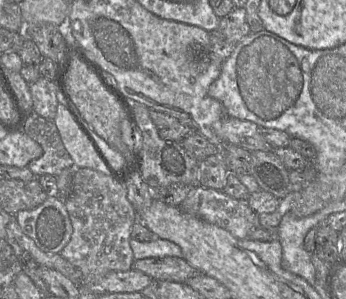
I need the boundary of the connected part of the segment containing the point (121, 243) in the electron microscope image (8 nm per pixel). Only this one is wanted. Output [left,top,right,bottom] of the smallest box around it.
[60,168,137,281]

